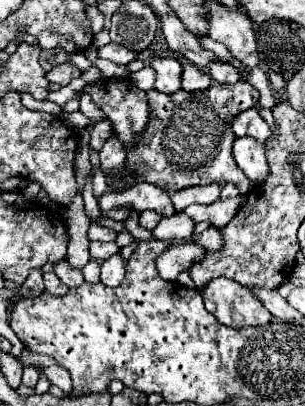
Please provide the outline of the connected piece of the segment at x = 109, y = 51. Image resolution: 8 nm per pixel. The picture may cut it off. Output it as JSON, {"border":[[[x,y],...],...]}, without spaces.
{"border":[[[108,43],[108,45],[104,45],[104,47],[98,49],[98,57],[114,61],[114,63],[120,63],[120,65],[126,65],[126,63],[130,63],[130,61],[136,59],[136,53],[132,53],[130,49],[122,47],[122,45]]]}

